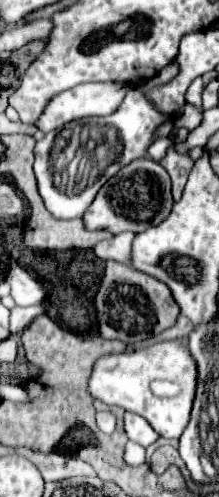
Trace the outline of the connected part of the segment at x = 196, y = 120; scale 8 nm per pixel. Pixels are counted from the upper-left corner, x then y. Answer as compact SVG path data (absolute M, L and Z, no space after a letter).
M184 104L182 106L182 110L180 110L180 116L176 118L176 122L174 122L176 126L184 126L186 130L196 130L200 124L202 124L202 110L200 108L196 108L194 104Z

